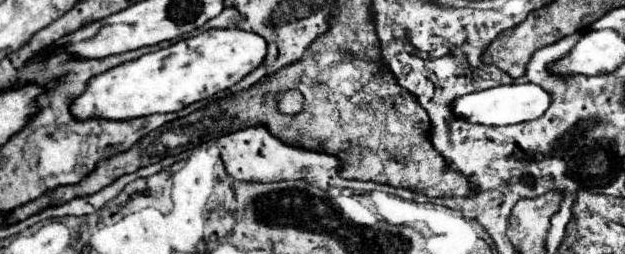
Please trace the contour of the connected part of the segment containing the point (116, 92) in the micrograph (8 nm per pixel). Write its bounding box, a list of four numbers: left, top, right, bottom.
[71,28,267,120]

